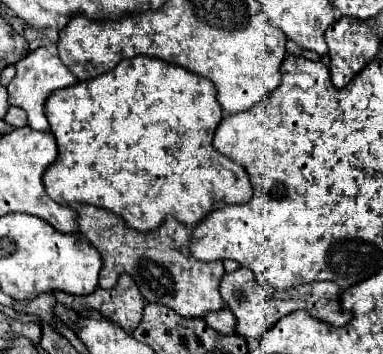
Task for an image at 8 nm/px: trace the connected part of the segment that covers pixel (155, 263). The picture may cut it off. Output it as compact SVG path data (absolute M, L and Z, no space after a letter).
M81 204L73 208L77 214L79 232L99 250L103 258L103 268L99 274L101 288L111 290L117 284L119 274L127 272L137 282L147 302L161 302L185 318L201 318L203 314L221 310L225 306L219 294L219 282L225 274L223 262L195 260L187 248L191 232L173 216L167 216L159 228L143 234L127 228L115 214L107 210Z

